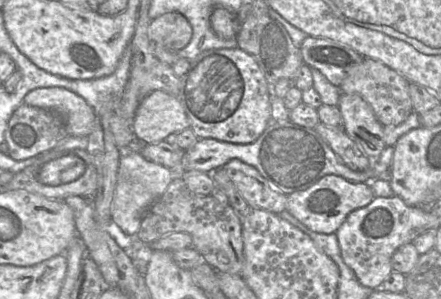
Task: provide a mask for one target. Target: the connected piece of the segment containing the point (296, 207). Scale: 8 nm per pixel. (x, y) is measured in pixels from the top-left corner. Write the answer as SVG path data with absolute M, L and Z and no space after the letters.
M326 175L306 190L288 194L286 211L311 231L333 234L351 212L367 206L375 197L366 184L351 183L336 175Z

